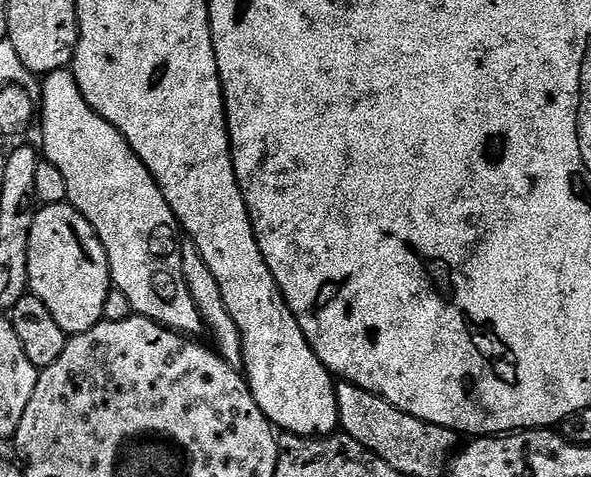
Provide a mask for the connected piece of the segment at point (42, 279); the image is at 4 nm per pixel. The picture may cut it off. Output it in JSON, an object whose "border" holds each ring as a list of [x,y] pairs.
{"border":[[[71,204],[44,205],[36,212],[33,231],[29,235],[27,283],[30,292],[37,299],[41,299],[45,307],[49,307],[49,315],[57,319],[57,327],[61,327],[61,331],[68,335],[89,331],[89,327],[103,320],[105,299],[113,287],[109,259],[93,227]]]}

